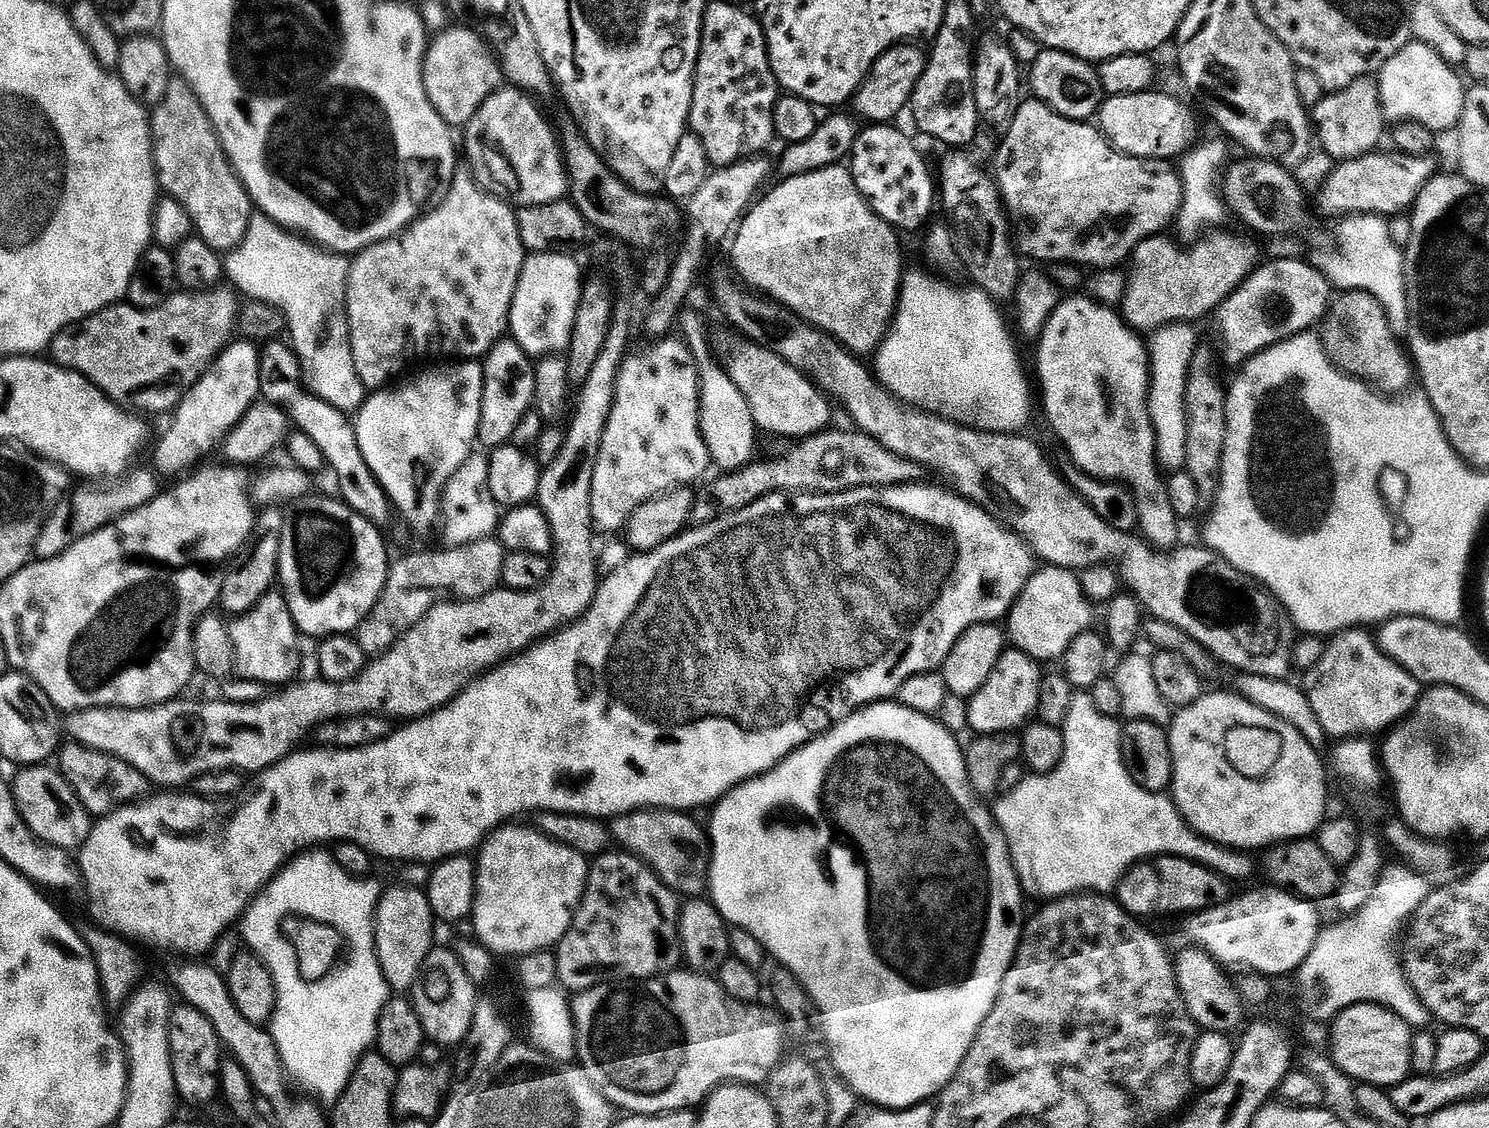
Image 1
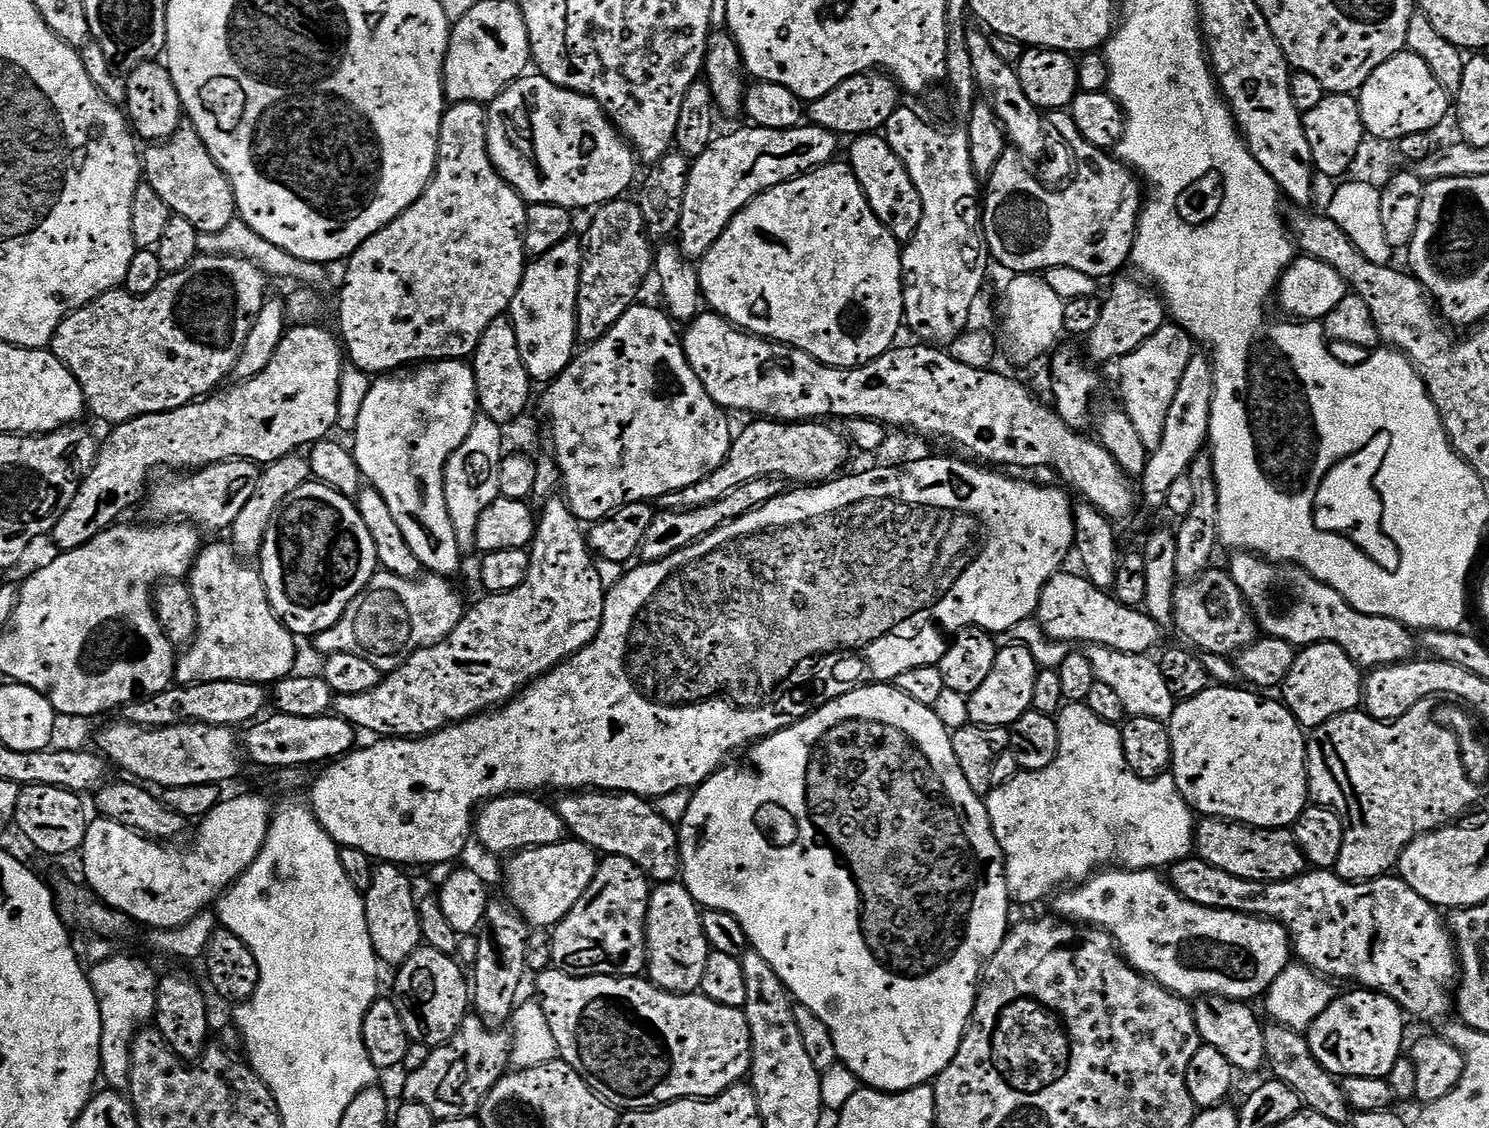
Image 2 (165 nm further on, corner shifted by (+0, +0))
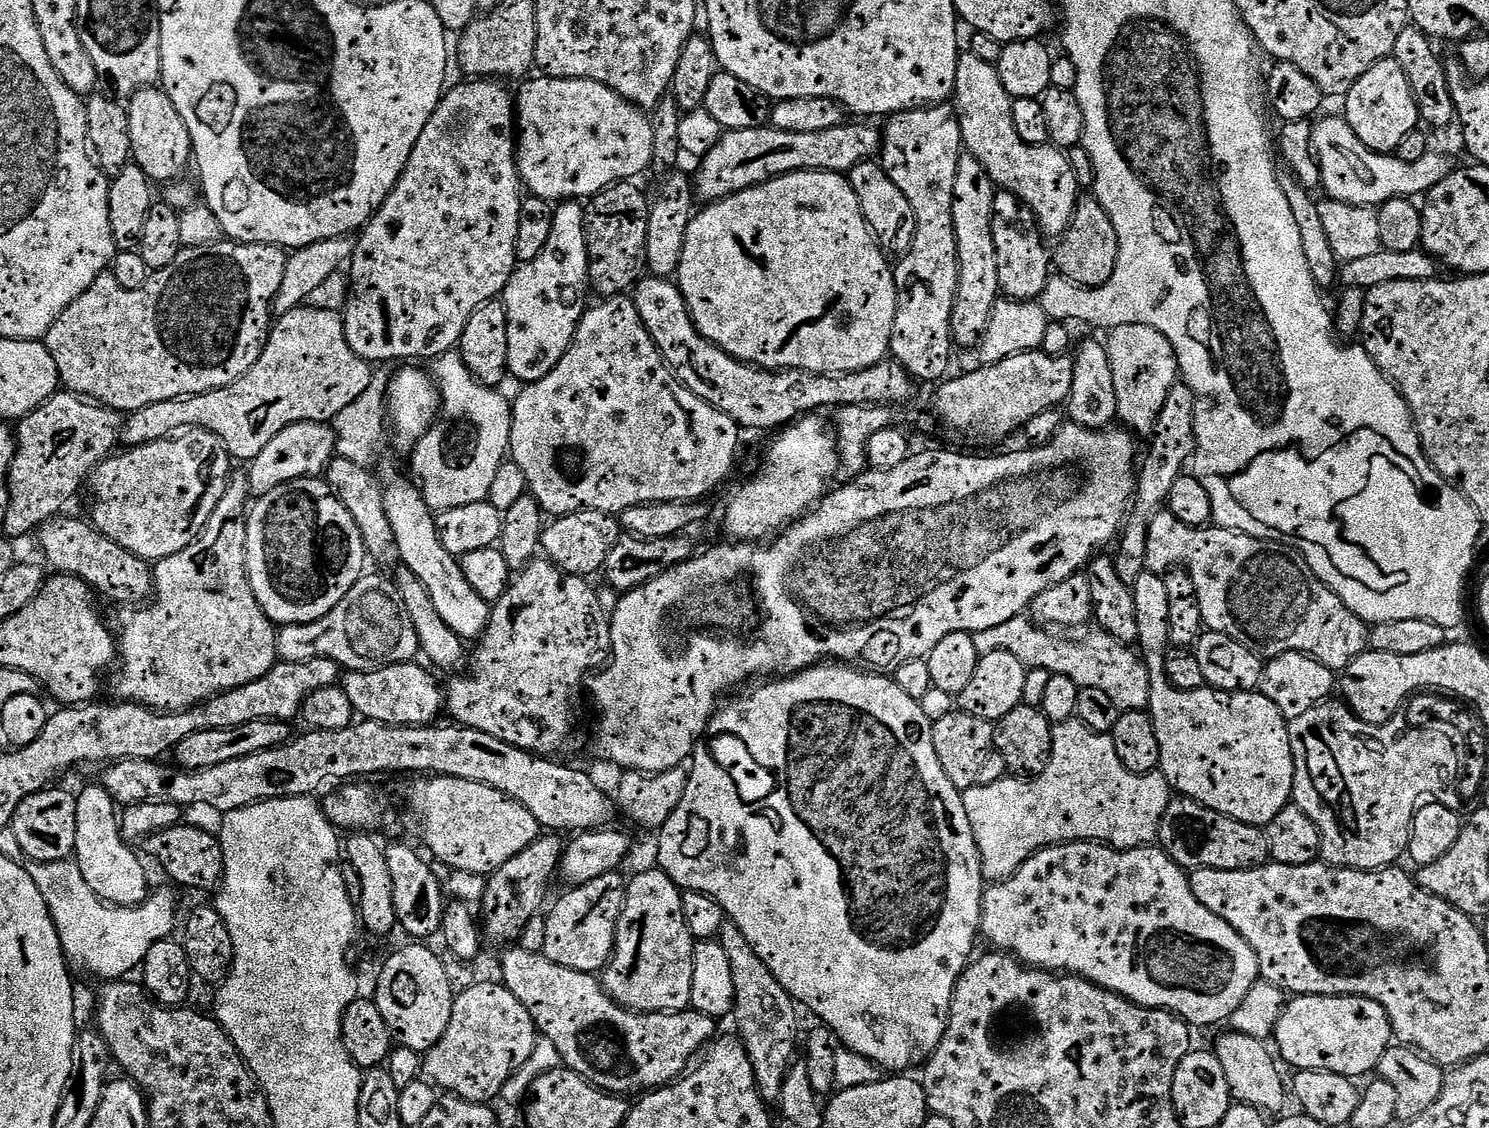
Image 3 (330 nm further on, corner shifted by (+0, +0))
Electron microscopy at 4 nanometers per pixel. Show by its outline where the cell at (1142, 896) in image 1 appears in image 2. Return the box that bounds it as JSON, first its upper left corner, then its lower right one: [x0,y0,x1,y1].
[1171,858,1458,1020]

